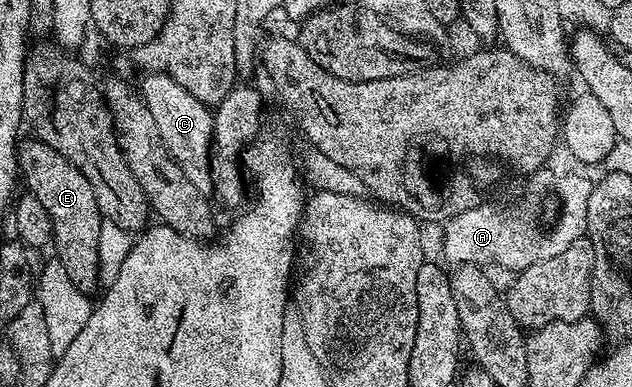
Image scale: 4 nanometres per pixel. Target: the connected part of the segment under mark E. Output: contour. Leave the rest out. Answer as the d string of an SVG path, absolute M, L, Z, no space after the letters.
M34 138L24 139L17 148L17 172L27 183L26 191L45 206L45 214L51 219L54 255L65 266L66 273L73 278L83 292L93 293L99 284L99 243L101 242L101 226L104 218L99 212L97 198L93 198L93 186L73 166L69 158L65 158L53 146L45 146L45 142Z

